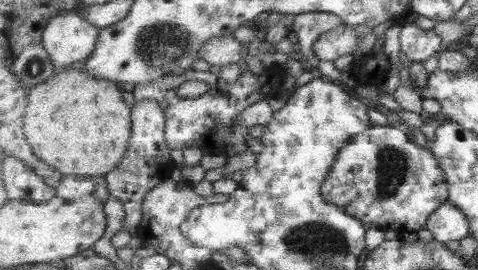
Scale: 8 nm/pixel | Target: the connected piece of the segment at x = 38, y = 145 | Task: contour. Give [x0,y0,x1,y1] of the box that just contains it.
[25,64,132,176]

